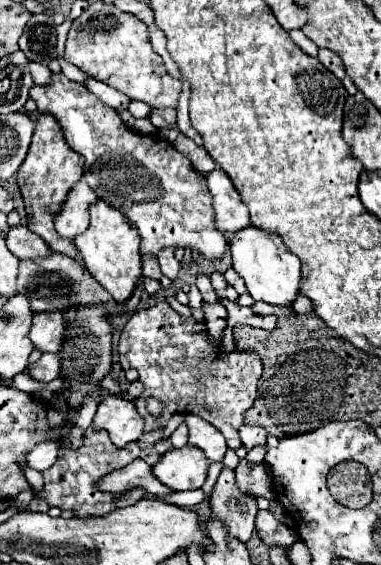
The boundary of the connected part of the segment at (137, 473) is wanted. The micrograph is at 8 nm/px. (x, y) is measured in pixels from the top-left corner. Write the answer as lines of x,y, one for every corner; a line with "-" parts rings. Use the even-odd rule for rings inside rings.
135,459
127,467
113,471
111,475
105,475
99,483
99,489
113,491
113,493
115,491
125,493
133,487
143,487
147,493
157,495
159,499
165,499
167,495
175,493
175,491
169,491
169,487
165,487
161,481
157,481
157,477
151,471
151,465
147,465
143,459

